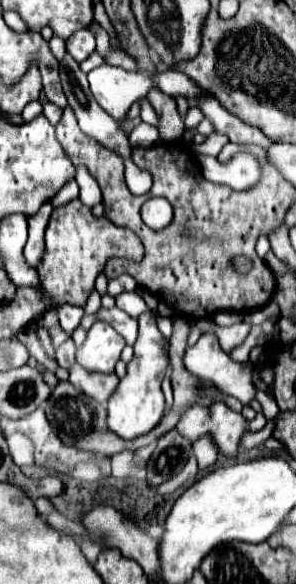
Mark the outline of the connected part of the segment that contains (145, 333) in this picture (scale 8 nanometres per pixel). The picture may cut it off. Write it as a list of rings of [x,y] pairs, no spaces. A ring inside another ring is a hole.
[[[147,311],[139,317],[139,339],[135,343],[135,357],[131,359],[131,363],[127,365],[127,375],[119,381],[115,393],[109,399],[109,407],[107,407],[107,427],[117,433],[121,439],[137,439],[145,433],[149,433],[151,429],[155,429],[163,417],[163,409],[165,409],[165,399],[161,393],[161,381],[165,377],[169,359],[165,359],[165,351],[161,351],[161,347],[167,347],[167,341],[163,339],[163,335],[157,329],[157,321],[147,321]]]

